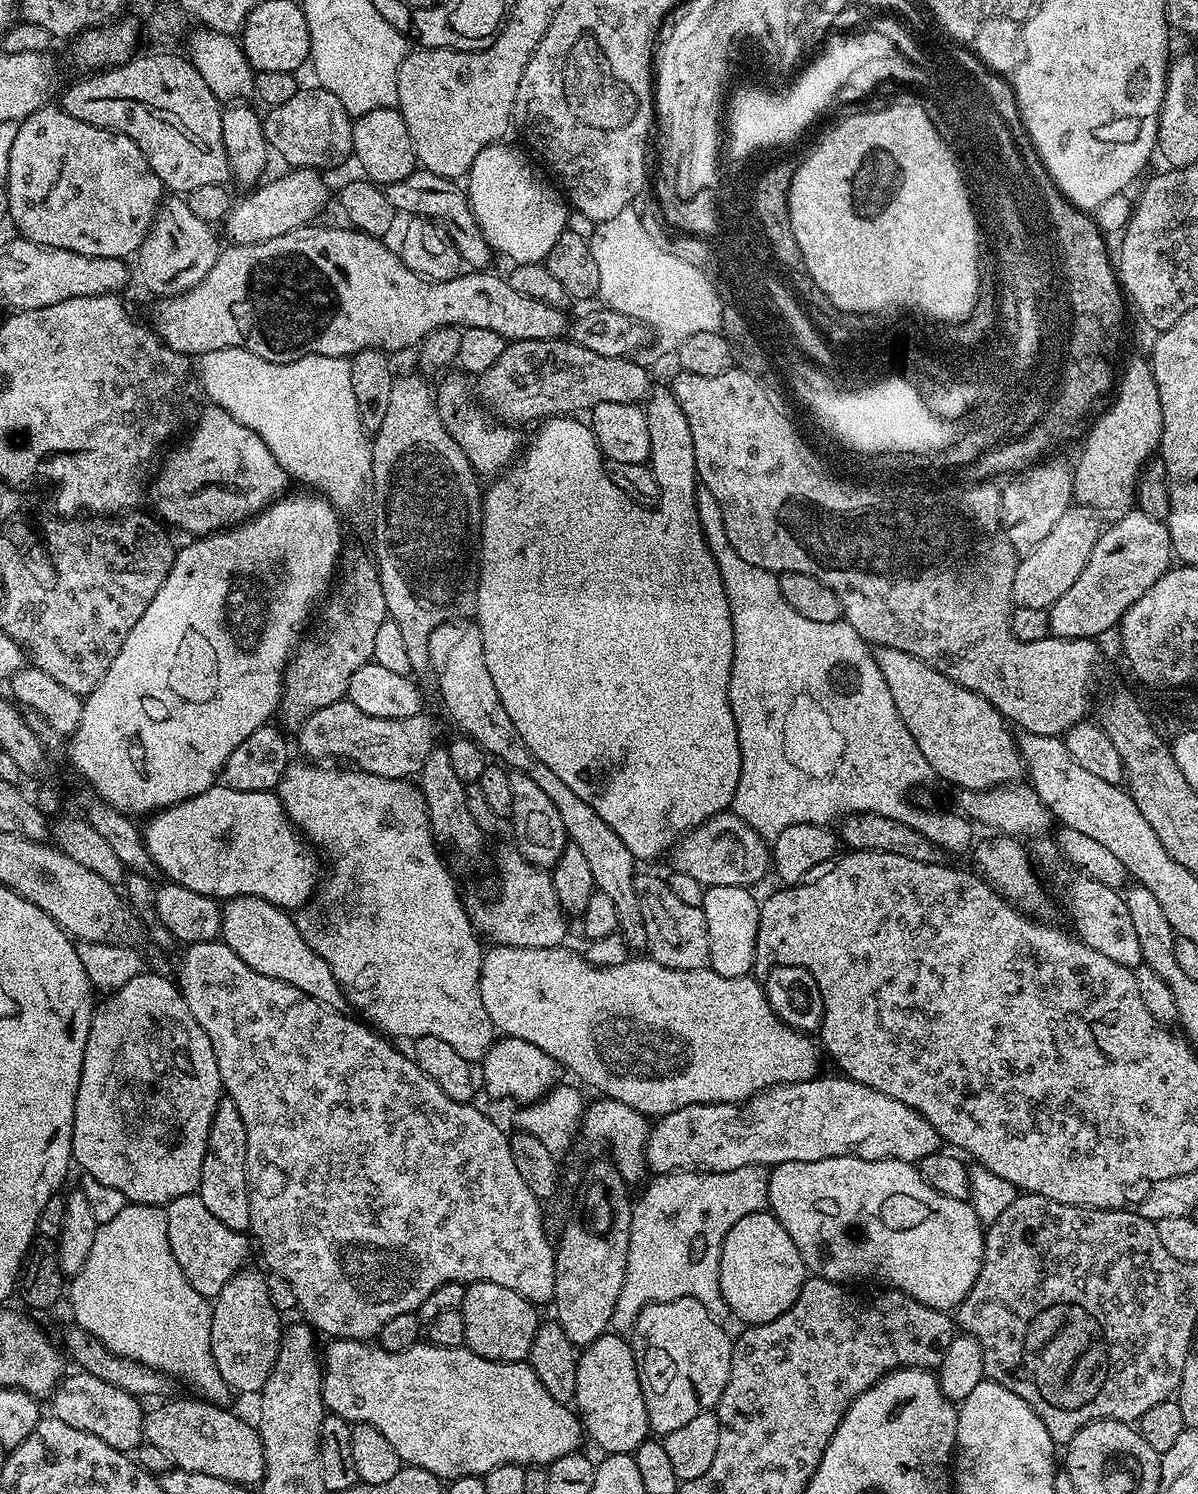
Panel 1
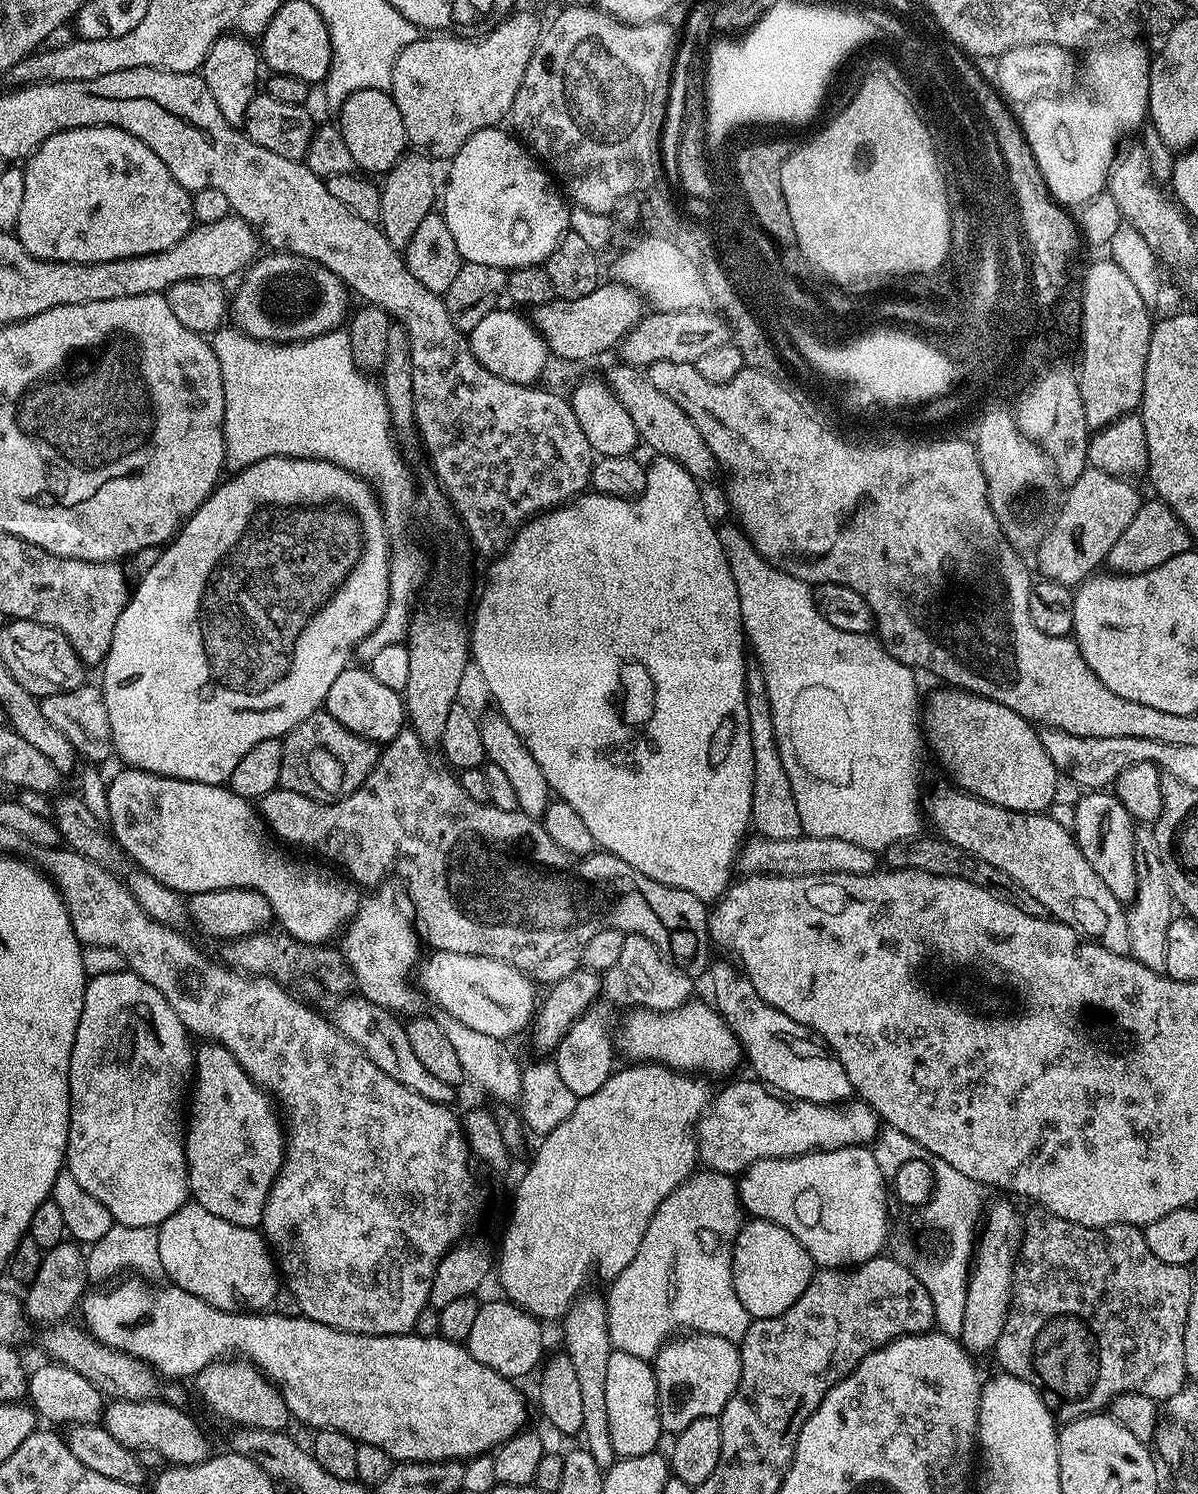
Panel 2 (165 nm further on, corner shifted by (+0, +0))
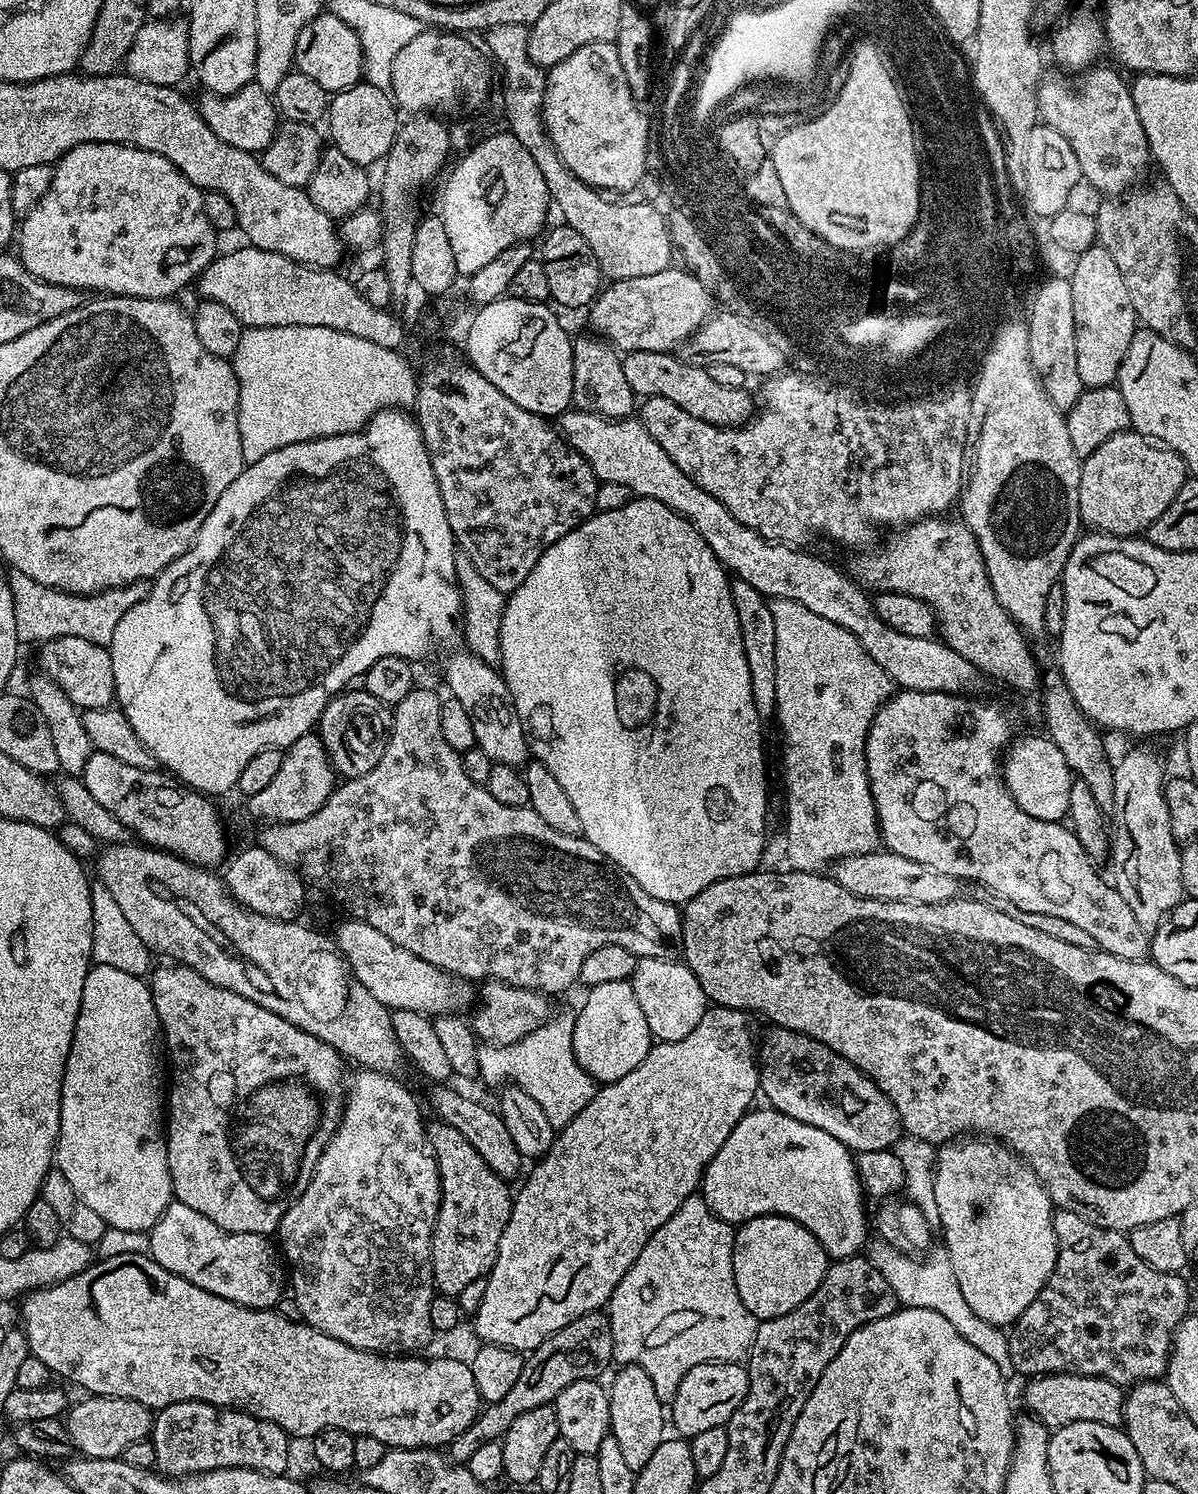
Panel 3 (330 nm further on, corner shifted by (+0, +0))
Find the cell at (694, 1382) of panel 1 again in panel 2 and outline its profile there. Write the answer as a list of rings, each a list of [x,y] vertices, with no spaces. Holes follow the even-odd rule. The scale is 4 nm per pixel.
[[[705,1332],[680,1334],[662,1345],[654,1361],[654,1371],[656,1393],[660,1403],[660,1427],[665,1433],[675,1434],[686,1430],[690,1422],[698,1422],[698,1418],[719,1417],[726,1402],[730,1402],[730,1398],[735,1394],[740,1381],[740,1350],[733,1341]]]

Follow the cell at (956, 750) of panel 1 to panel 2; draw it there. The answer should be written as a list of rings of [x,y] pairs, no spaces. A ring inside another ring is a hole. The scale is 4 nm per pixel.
[[[940,686],[923,701],[922,736],[927,747],[929,744],[933,754],[940,759],[941,766],[948,771],[952,779],[949,781],[961,792],[968,792],[994,806],[1009,808],[1011,812],[1043,813],[1057,799],[1058,773],[1054,762],[1050,762],[1050,754],[1046,754],[1046,746],[1042,746],[1039,731],[1026,718],[1010,710],[1010,706],[1002,706],[990,698],[955,686]]]

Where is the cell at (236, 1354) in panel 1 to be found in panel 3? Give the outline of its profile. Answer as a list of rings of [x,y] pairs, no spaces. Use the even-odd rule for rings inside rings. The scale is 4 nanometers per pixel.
[[[187,1400],[186,1402],[178,1402],[171,1404],[165,1408],[159,1409],[155,1413],[152,1422],[151,1442],[154,1446],[154,1458],[156,1459],[156,1468],[165,1476],[173,1478],[183,1478],[191,1476],[194,1472],[209,1472],[210,1470],[218,1470],[219,1468],[249,1468],[255,1472],[265,1472],[271,1476],[283,1476],[289,1471],[288,1469],[288,1443],[290,1437],[288,1433],[282,1430],[282,1426],[278,1426],[273,1420],[259,1420],[256,1416],[250,1415],[248,1412],[238,1412],[235,1408],[219,1408],[213,1404],[207,1404],[201,1400]]]

